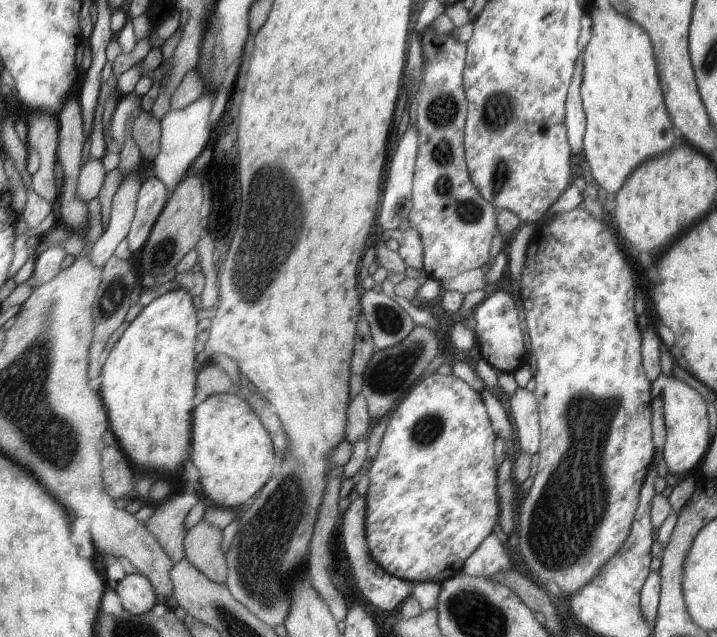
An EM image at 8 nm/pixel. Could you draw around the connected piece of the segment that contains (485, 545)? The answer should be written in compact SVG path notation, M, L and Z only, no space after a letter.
M493 533L476 548L476 552L463 565L462 572L472 577L492 577L508 571L512 565L509 554Z

